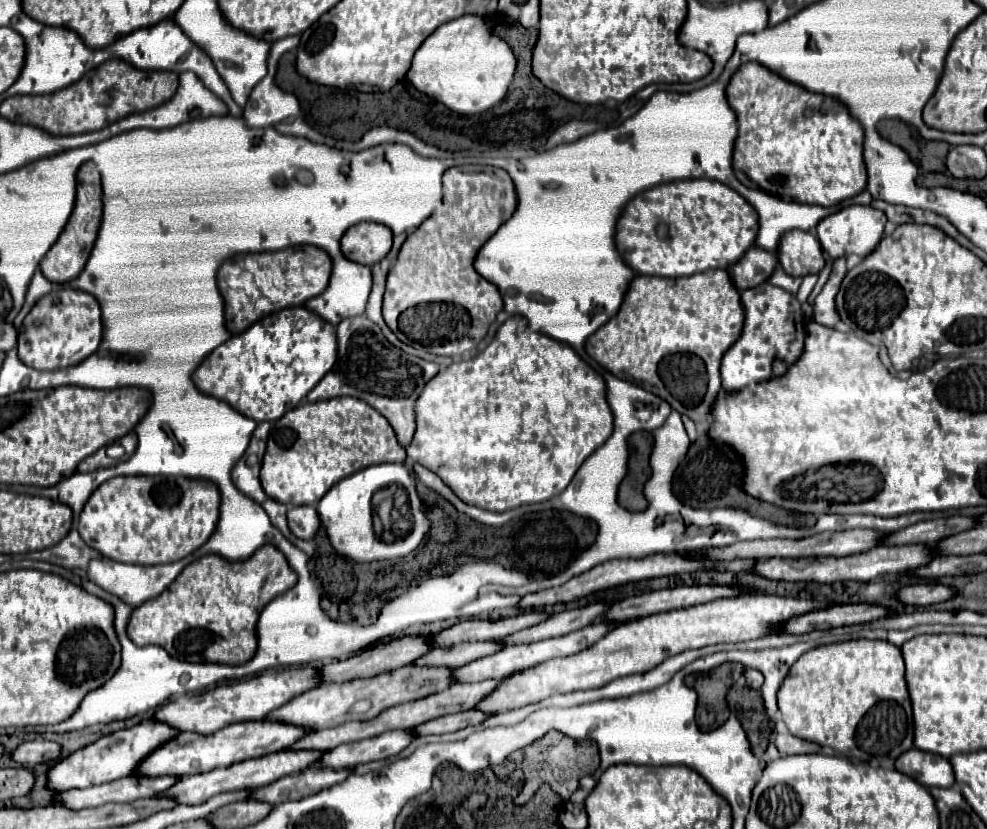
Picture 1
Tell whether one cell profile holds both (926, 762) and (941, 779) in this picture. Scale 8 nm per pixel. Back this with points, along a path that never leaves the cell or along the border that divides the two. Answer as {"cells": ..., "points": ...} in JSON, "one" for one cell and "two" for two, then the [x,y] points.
{"cells":"one","points":[[932,772]]}

